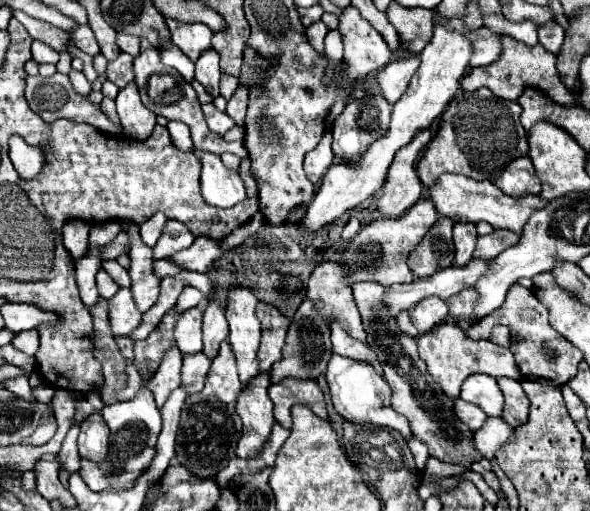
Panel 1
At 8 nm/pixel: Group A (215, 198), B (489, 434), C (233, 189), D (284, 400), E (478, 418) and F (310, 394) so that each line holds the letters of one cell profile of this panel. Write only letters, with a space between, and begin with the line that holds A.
A C
B
D F
E

